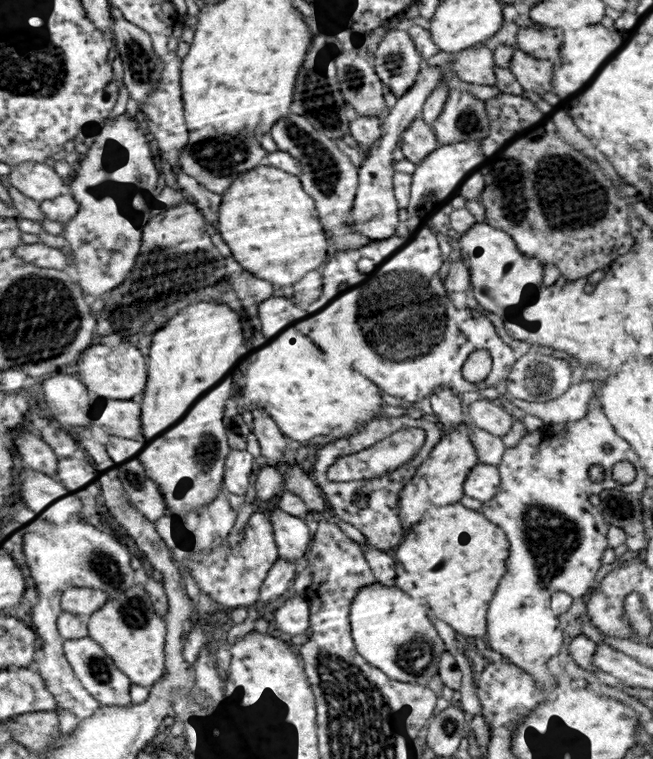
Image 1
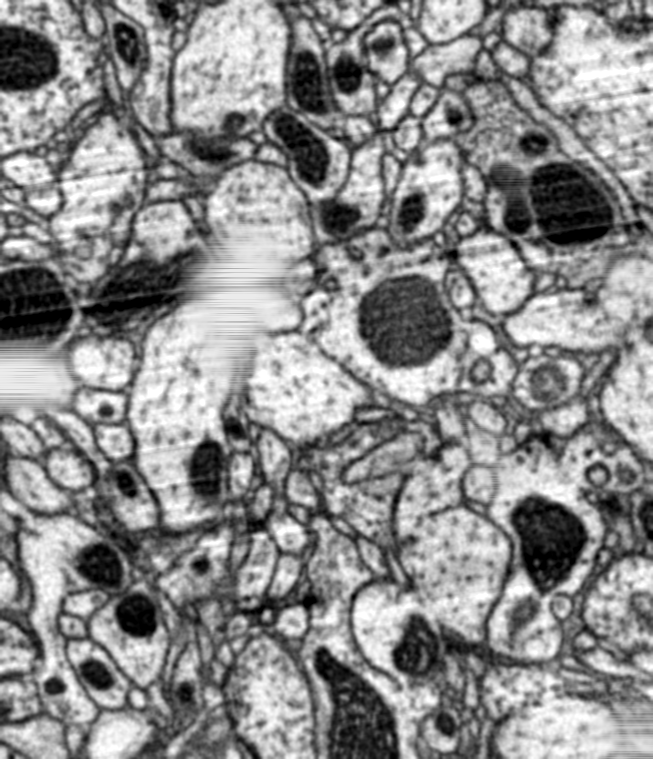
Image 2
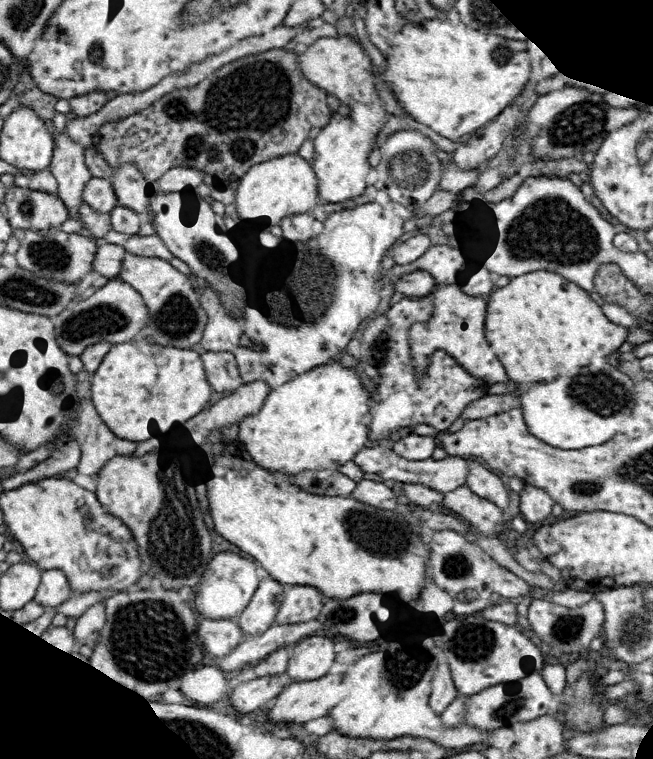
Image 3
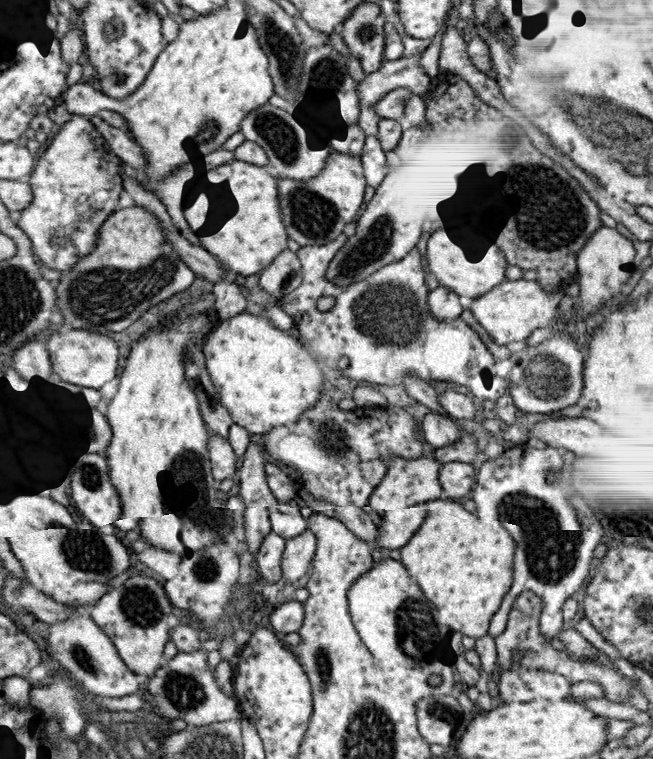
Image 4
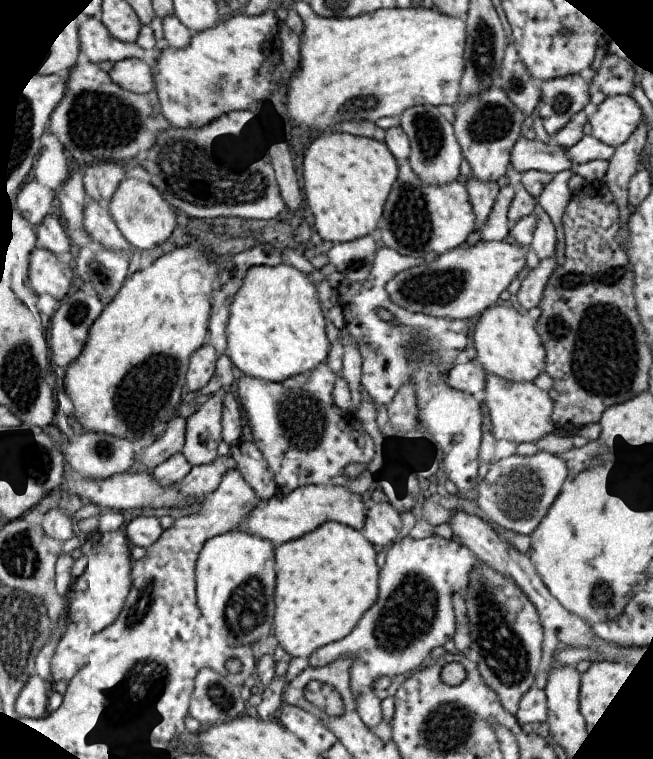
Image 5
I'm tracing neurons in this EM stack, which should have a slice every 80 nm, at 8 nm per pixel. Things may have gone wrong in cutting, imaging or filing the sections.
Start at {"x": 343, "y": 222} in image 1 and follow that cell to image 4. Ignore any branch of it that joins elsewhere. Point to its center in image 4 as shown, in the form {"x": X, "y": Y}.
{"x": 293, "y": 152}

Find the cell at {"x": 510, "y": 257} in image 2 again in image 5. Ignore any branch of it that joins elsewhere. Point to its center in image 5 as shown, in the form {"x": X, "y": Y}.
{"x": 507, "y": 346}

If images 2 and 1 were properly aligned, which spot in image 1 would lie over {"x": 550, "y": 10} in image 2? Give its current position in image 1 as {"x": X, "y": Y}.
{"x": 557, "y": 18}

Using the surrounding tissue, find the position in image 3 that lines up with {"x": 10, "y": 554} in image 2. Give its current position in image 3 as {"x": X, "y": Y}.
{"x": 376, "y": 737}

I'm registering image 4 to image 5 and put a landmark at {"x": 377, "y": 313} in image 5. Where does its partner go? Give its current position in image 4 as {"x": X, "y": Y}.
{"x": 328, "y": 304}

